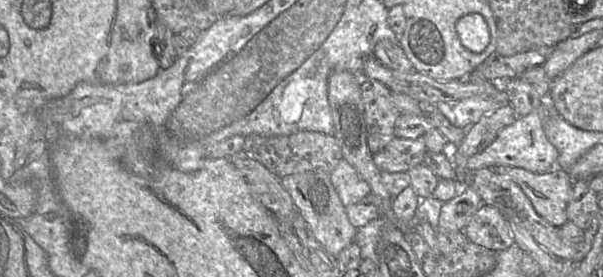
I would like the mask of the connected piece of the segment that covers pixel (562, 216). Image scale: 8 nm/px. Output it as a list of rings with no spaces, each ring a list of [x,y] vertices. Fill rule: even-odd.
[[[497,165],[490,169],[515,182],[536,213],[547,223],[561,227],[568,221],[566,207],[572,196],[573,181],[563,169],[554,167],[543,174],[509,165]]]

